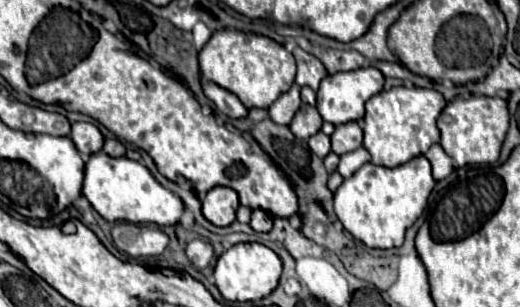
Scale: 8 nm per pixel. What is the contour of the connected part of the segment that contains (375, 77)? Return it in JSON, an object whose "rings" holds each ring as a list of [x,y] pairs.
{"rings":[[[362,67],[346,73],[334,73],[322,79],[322,85],[318,89],[318,111],[324,121],[330,121],[332,125],[342,125],[348,121],[358,121],[364,117],[364,105],[366,101],[380,93],[384,87],[384,75],[376,67]]]}

